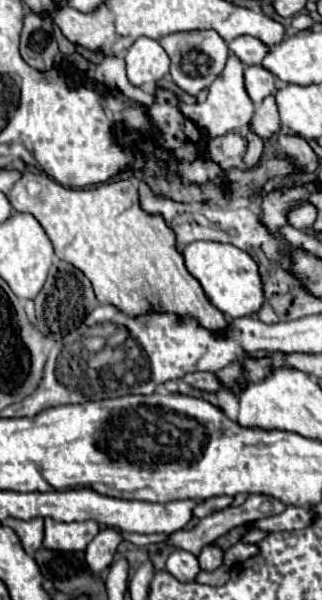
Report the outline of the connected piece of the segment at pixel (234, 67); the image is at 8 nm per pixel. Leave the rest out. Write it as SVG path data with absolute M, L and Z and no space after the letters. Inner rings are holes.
M229 55L223 73L217 75L217 79L209 85L209 93L207 93L205 103L201 103L197 107L181 103L179 109L187 119L191 119L199 127L201 133L211 135L211 137L225 135L229 131L237 131L237 129L245 127L253 117L253 101L249 99L245 85L243 85L243 63L235 55Z

